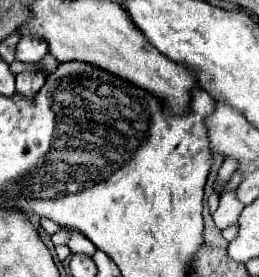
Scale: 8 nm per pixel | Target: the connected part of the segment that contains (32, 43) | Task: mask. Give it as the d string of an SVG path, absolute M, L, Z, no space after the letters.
M26 36L16 46L16 60L20 62L40 62L48 54L48 44L38 36Z

